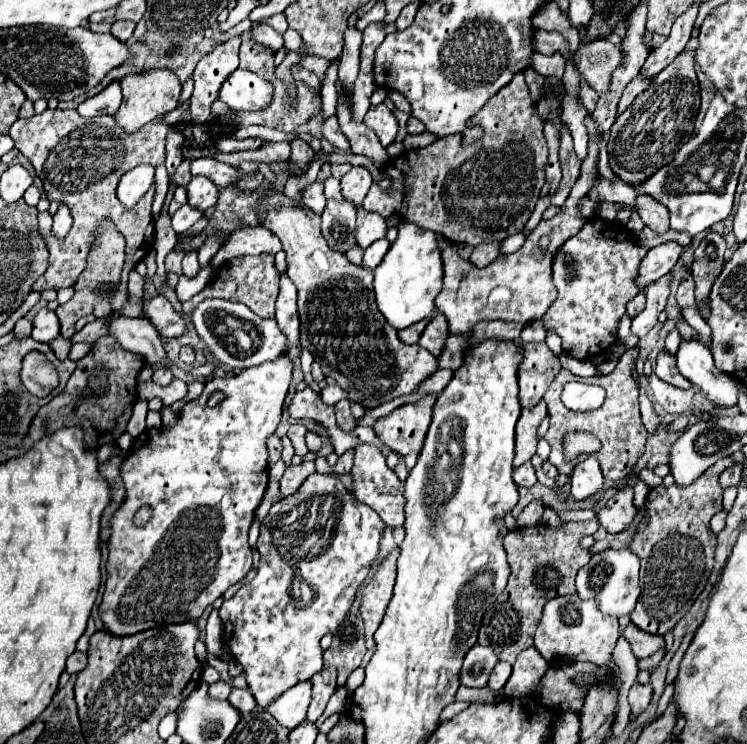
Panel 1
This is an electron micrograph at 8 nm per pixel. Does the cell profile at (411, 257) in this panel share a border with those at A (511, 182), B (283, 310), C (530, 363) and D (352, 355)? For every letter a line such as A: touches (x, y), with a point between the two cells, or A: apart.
A: touches (419, 225)
B: apart
C: apart
D: touches (376, 304)

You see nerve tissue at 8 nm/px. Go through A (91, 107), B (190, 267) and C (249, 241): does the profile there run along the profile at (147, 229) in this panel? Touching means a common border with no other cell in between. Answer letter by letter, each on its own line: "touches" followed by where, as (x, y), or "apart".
A: touches (92, 117)
B: apart
C: apart

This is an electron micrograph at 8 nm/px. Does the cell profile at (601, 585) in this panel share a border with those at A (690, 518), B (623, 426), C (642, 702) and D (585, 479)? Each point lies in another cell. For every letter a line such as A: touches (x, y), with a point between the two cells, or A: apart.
A: touches (639, 577)
B: apart
C: apart
D: apart

